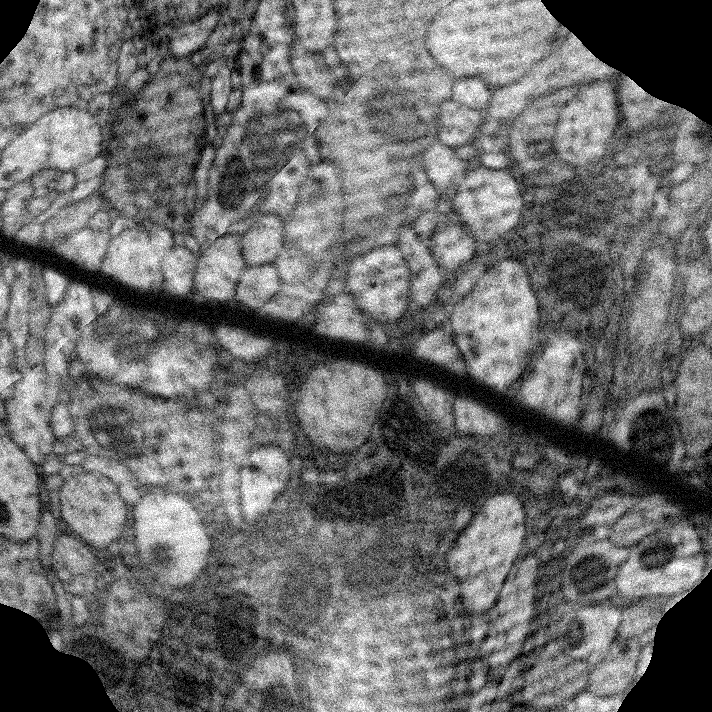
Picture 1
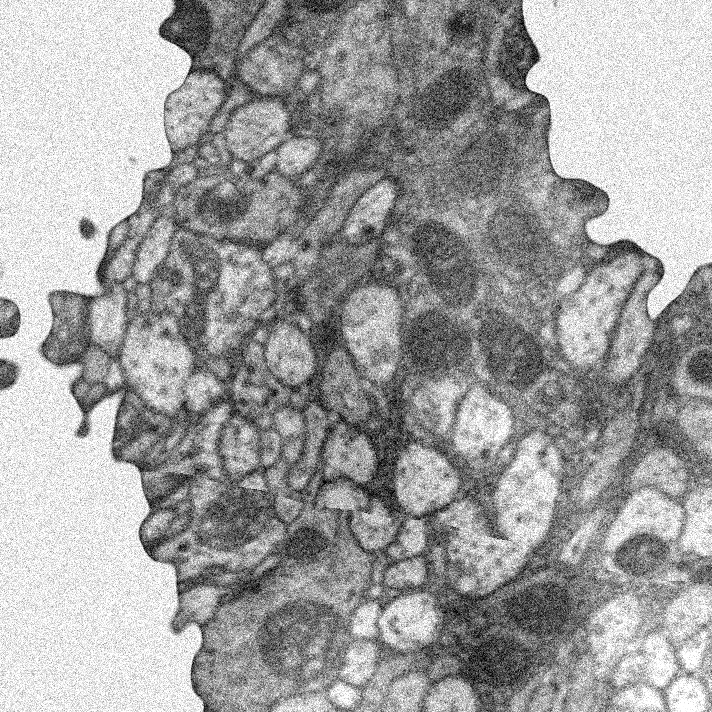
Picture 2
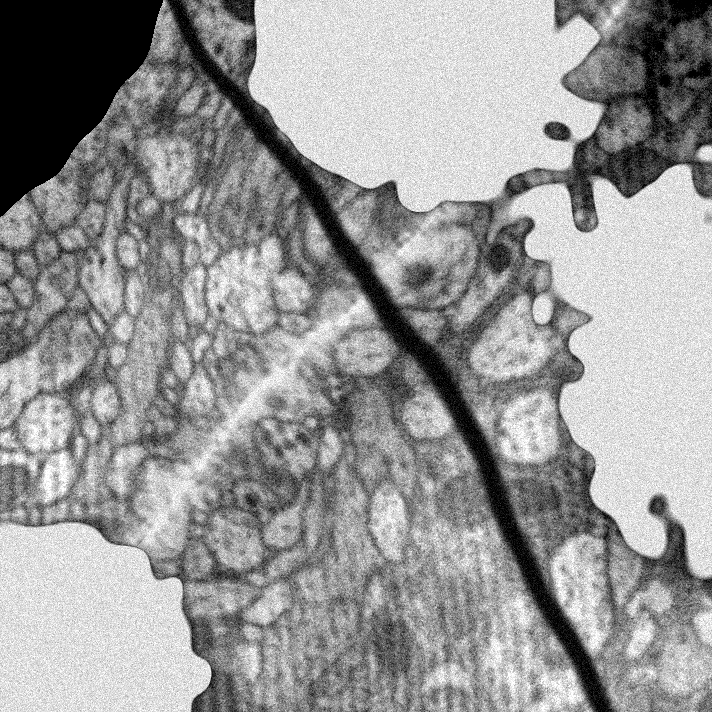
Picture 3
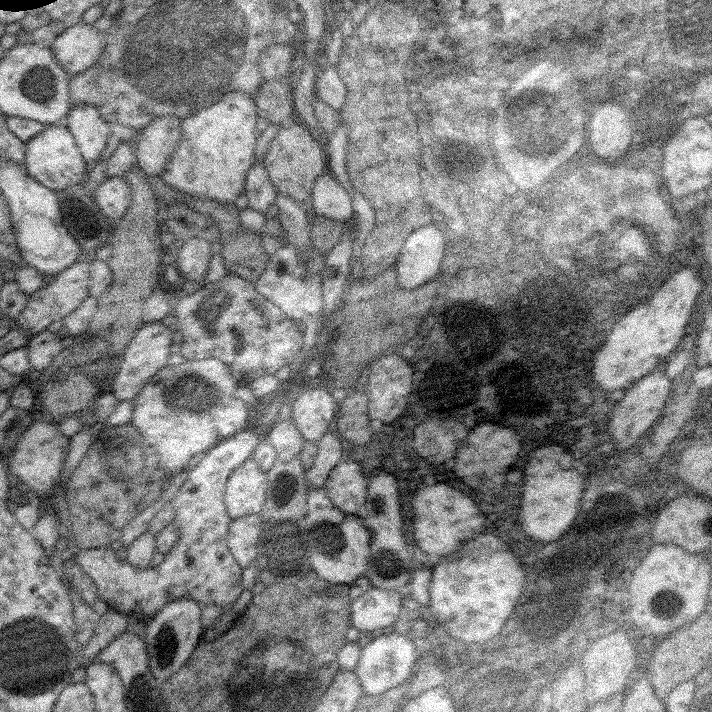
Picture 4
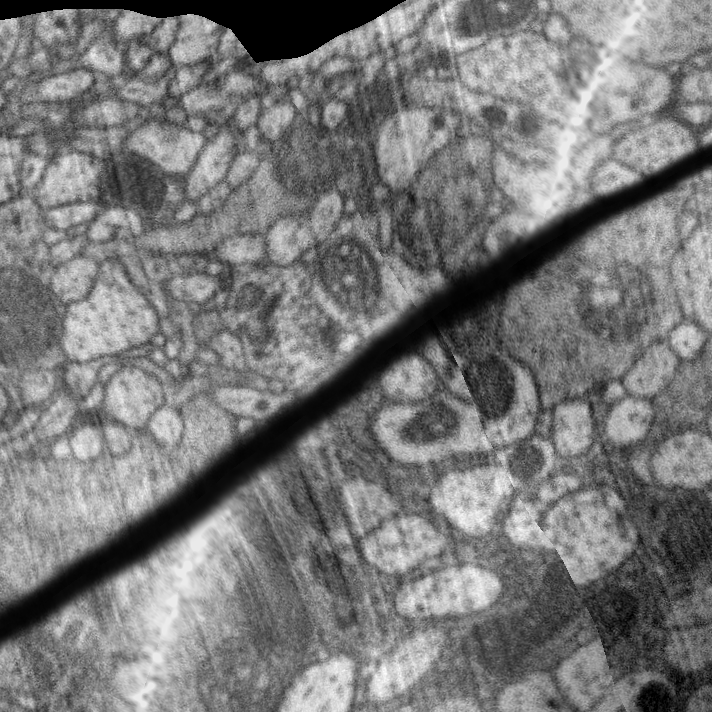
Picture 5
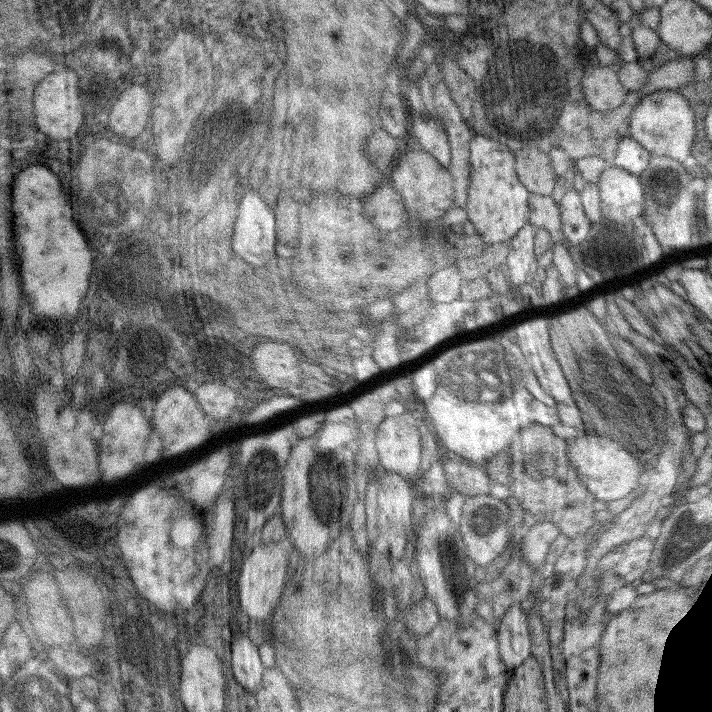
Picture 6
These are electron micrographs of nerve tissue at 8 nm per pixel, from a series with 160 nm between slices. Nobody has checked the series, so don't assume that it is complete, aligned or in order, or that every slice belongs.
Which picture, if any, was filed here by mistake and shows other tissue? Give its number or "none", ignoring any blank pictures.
none

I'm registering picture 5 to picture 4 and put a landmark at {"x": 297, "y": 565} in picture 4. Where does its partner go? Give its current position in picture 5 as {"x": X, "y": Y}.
{"x": 498, "y": 338}

